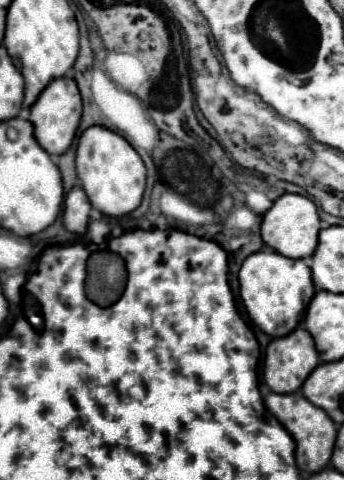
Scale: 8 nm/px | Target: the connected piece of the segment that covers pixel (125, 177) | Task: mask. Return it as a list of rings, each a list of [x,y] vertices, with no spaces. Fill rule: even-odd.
[[[93,125],[77,139],[77,177],[91,205],[109,217],[121,217],[139,207],[145,191],[145,165],[137,151],[115,131]]]

